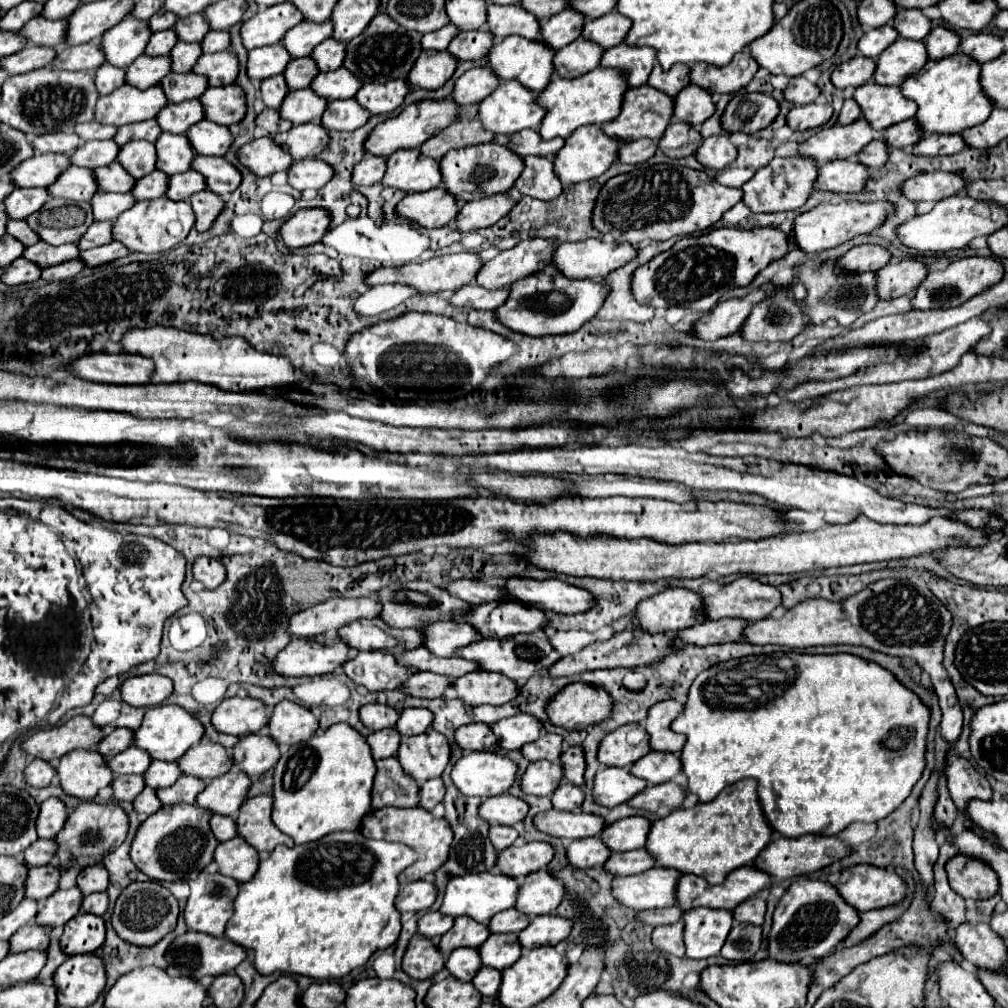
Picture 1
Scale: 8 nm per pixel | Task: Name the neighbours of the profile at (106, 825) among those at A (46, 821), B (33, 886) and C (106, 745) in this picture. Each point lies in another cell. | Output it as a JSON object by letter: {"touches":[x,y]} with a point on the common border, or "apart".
{"A":{"touches":[63,826]},"B":{"touches":[58,865]},"C":"apart"}

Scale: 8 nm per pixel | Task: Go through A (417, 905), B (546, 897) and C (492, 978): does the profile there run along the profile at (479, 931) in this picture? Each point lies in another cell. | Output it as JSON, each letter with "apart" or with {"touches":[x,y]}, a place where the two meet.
{"A":"apart","B":"apart","C":"apart"}

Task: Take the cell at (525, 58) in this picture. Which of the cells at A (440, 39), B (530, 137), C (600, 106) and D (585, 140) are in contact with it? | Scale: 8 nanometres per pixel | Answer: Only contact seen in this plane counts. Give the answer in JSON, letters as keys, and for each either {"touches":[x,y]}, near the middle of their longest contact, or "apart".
{"A":"apart","B":"apart","C":{"touches":[547,84]},"D":"apart"}

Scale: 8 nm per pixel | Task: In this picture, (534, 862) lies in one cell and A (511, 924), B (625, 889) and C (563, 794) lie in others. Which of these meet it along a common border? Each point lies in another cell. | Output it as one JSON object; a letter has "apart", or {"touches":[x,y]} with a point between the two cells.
{"A":"apart","B":"apart","C":"apart"}

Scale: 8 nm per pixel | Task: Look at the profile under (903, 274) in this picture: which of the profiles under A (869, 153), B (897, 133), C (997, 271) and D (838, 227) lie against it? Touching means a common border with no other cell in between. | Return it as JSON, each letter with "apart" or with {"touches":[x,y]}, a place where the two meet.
{"A":"apart","B":"apart","C":{"touches":[920,283]},"D":"apart"}

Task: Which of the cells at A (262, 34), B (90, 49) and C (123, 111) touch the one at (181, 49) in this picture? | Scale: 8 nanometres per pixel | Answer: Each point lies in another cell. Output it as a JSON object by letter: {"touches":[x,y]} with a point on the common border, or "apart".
{"A":"apart","B":"apart","C":"apart"}

